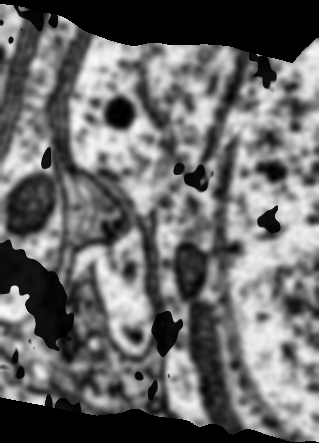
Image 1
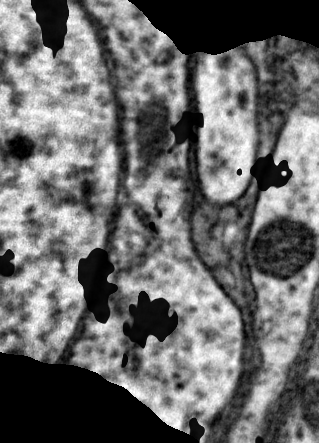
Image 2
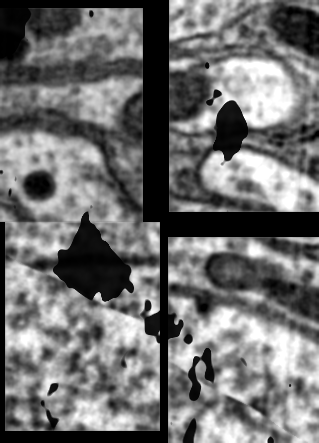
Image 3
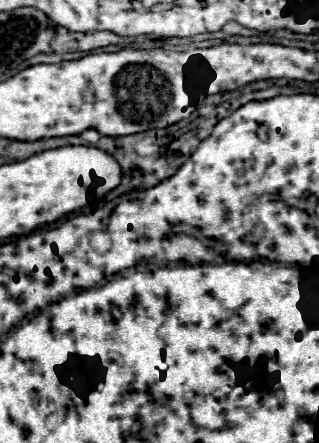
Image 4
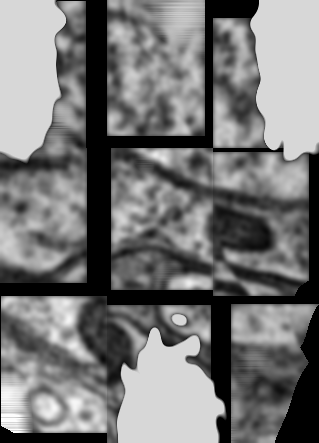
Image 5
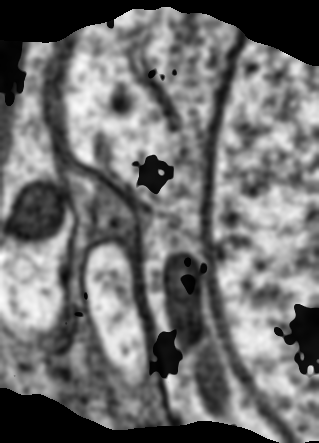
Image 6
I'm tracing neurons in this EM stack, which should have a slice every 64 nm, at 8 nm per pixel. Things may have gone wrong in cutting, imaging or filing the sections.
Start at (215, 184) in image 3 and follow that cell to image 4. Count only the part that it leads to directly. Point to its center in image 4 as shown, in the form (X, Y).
(15, 199)

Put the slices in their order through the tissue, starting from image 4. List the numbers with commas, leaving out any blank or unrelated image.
4, 2, 5, 6, 3, 1

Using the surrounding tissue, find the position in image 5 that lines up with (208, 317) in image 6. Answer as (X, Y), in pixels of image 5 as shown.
(251, 211)

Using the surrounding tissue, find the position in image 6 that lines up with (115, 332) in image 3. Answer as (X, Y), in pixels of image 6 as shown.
(292, 198)

